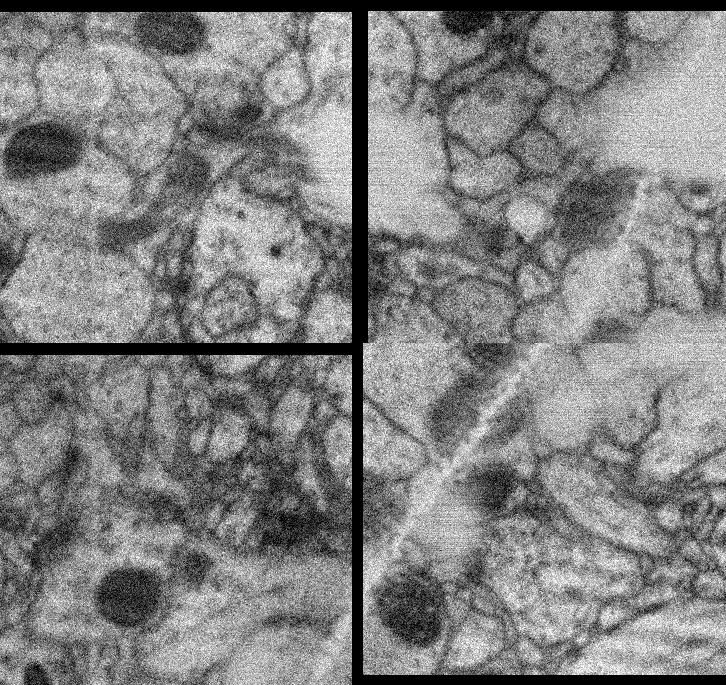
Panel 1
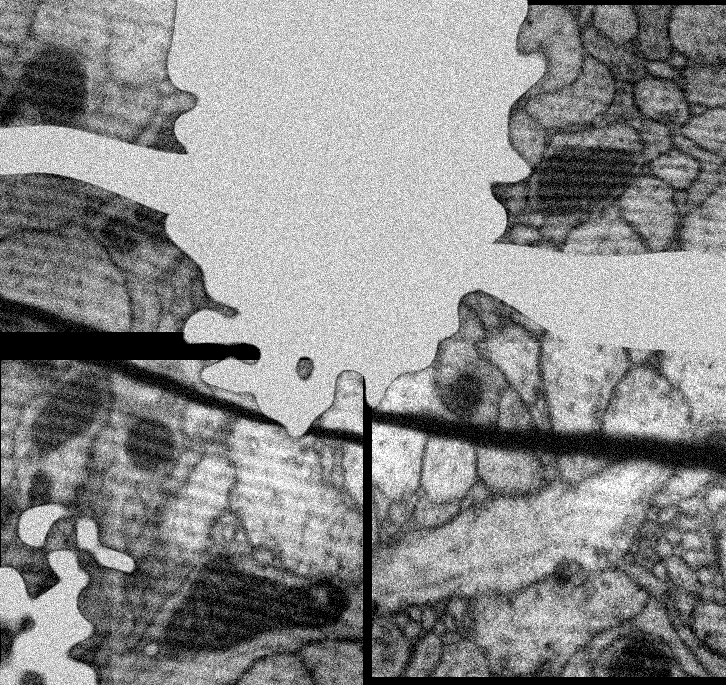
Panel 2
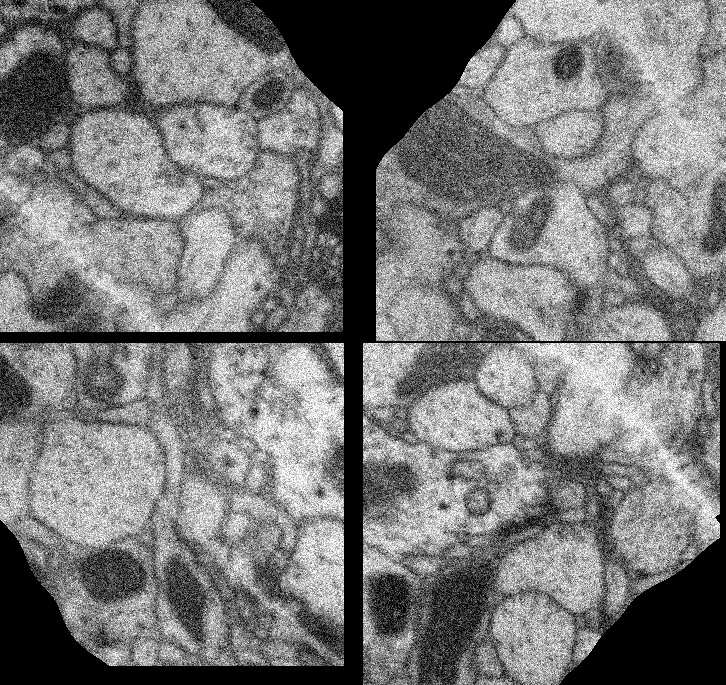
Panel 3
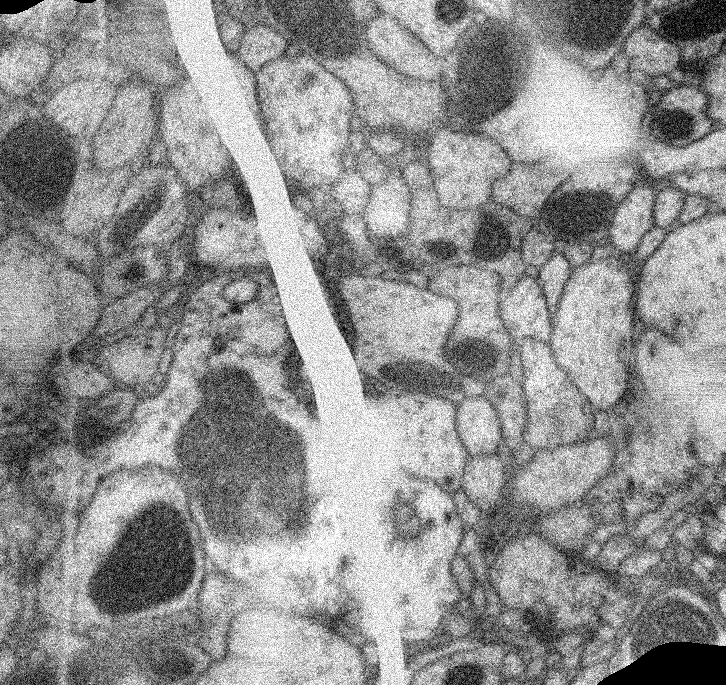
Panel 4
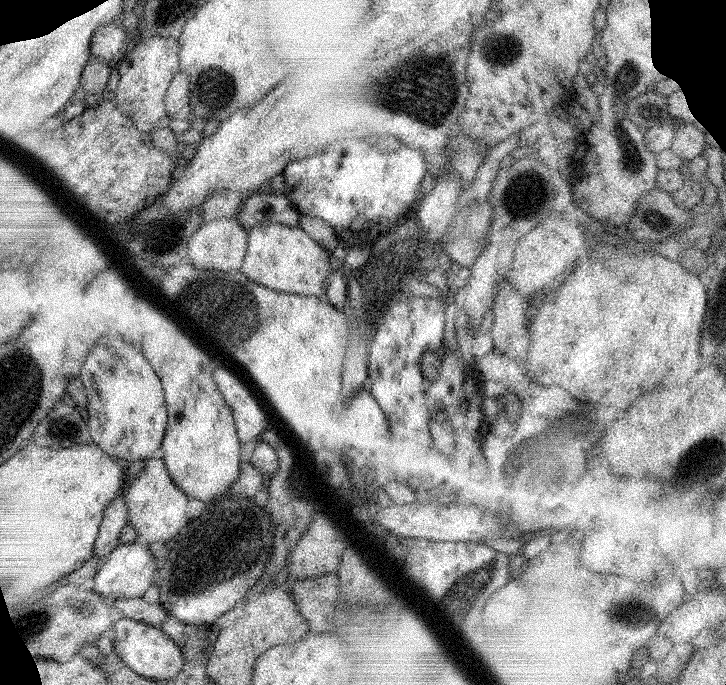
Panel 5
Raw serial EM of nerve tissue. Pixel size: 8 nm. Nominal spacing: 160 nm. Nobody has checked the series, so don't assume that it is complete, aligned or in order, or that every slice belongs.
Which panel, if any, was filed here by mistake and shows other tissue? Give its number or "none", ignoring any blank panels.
none

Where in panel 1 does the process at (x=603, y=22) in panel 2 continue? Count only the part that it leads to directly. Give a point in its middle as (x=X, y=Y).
(x=648, y=17)

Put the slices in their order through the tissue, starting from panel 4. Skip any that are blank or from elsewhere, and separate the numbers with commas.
4, 3, 2, 5, 1

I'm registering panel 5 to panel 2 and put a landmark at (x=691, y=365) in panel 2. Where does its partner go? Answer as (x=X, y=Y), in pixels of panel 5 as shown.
(x=105, y=473)

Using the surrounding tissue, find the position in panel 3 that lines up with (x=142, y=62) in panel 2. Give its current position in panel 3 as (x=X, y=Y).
(x=425, y=315)

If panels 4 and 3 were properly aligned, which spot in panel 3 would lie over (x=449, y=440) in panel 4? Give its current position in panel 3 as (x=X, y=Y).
(x=481, y=409)

